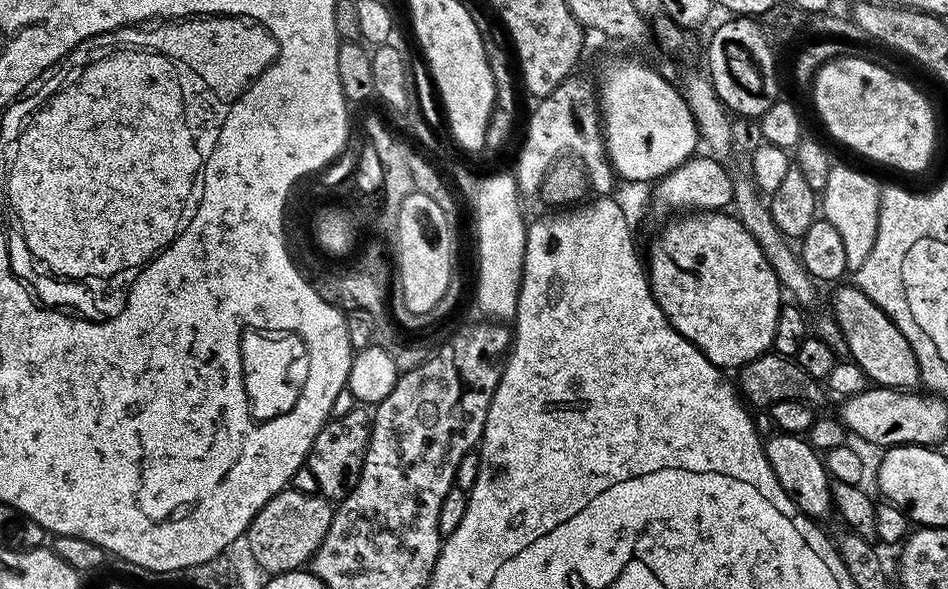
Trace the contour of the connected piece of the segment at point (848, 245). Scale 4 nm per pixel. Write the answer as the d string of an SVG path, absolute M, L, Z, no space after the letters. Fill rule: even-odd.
M836 166L829 174L829 184L822 193L822 216L841 234L849 265L864 264L874 250L880 229L881 195L881 185L876 185L864 172Z

